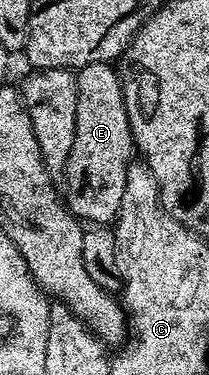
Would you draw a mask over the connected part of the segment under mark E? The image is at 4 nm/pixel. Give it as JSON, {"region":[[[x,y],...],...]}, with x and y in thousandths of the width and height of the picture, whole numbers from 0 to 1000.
{"region":[[[445,165],[364,197],[364,357],[306,456],[306,539],[335,568],[411,597],[526,597],[565,579],[603,451],[632,440],[622,419],[651,411],[584,253],[589,211],[545,181],[517,165]]]}

